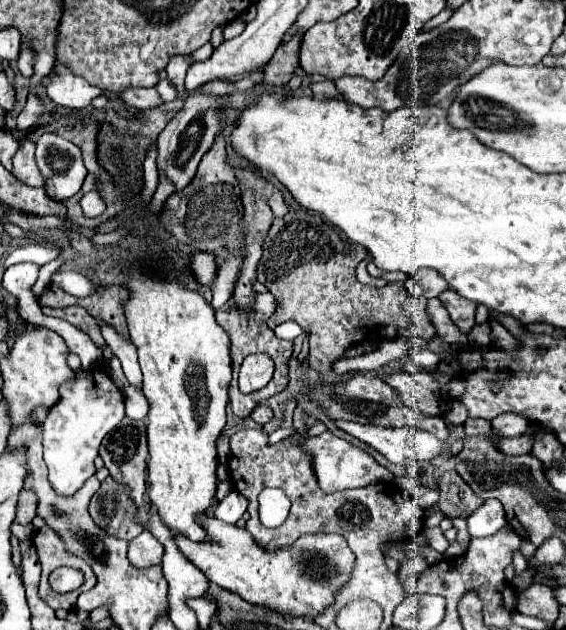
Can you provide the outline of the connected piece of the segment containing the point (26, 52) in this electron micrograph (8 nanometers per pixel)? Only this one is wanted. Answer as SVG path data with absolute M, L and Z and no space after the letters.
M23 49L17 61L17 69L23 77L31 77L33 73L33 51L31 49Z

